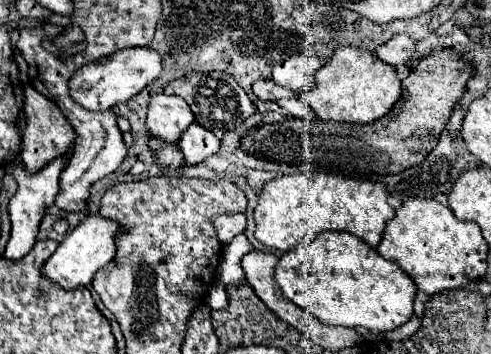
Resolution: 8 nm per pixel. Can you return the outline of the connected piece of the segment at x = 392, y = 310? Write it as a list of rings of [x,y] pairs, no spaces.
[[[321,232],[313,242],[297,246],[283,256],[275,266],[275,280],[281,286],[283,294],[297,306],[309,310],[323,324],[357,328],[363,326],[371,332],[389,332],[405,324],[413,316],[413,302],[417,294],[415,282],[401,270],[399,264],[389,262],[369,248],[361,238],[349,232]]]

